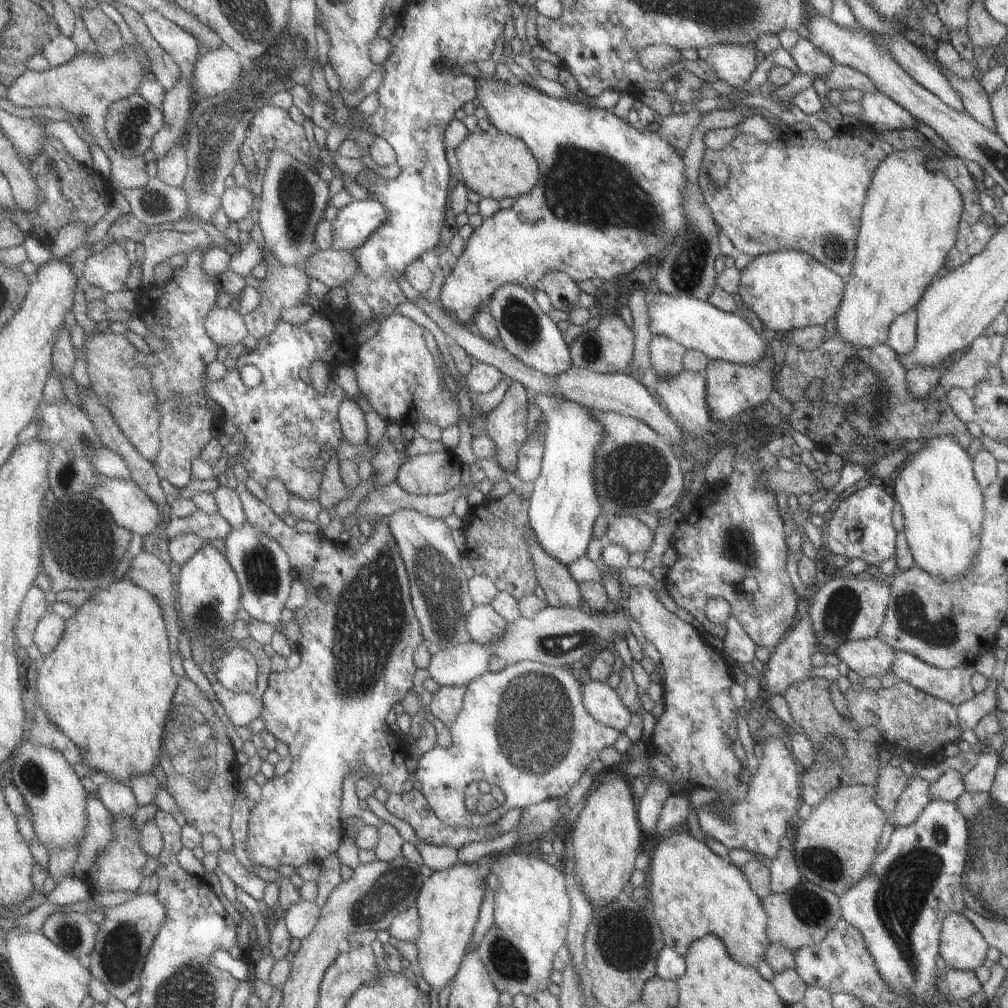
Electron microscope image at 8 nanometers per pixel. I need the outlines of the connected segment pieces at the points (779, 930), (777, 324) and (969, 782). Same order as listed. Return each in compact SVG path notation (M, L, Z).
M805 880L786 892L771 891L766 898L760 900L760 904L768 916L766 934L769 941L788 948L792 952L796 952L798 948L806 944L818 944L820 940L824 940L830 928L834 928L836 922L842 919L840 906L838 906L838 895Z
M795 250L764 252L741 270L739 291L741 302L748 304L764 326L775 332L788 332L804 327L822 327L839 308L845 283L825 264Z
M1002 748L990 754L980 754L974 768L963 778L965 791L989 792L1000 760L1002 760Z

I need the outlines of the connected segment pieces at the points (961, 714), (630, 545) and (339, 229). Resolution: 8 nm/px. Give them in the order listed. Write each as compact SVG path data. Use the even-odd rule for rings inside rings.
M991 676L982 692L978 692L974 699L957 707L958 722L963 731L973 730L984 716L997 709L996 692L998 692L998 680Z
M618 514L611 517L603 539L606 545L624 546L629 554L646 552L649 555L652 540L654 540L654 530L650 530L634 516Z
M369 198L367 200L354 200L349 205L340 210L335 220L336 242L334 248L338 250L356 250L364 246L374 232L378 232L380 228L384 228L390 222L390 210L378 199Z

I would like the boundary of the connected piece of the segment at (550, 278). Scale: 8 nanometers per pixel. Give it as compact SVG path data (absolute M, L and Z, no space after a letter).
M552 270L544 274L537 288L548 294L553 308L567 313L572 310L572 307L574 310L578 308L578 294L581 290L577 282L562 271Z

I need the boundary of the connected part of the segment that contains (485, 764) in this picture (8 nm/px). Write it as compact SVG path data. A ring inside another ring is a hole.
M520 661L506 665L498 672L486 671L468 686L460 716L452 726L454 742L450 748L434 747L420 754L414 777L421 783L434 812L449 825L486 826L512 808L526 808L549 798L566 796L582 778L592 760L603 748L613 746L620 730L598 723L582 702L582 684L569 668L552 668L539 662ZM474 781L489 782L504 794L504 802L486 812L474 814L467 804L468 786Z

